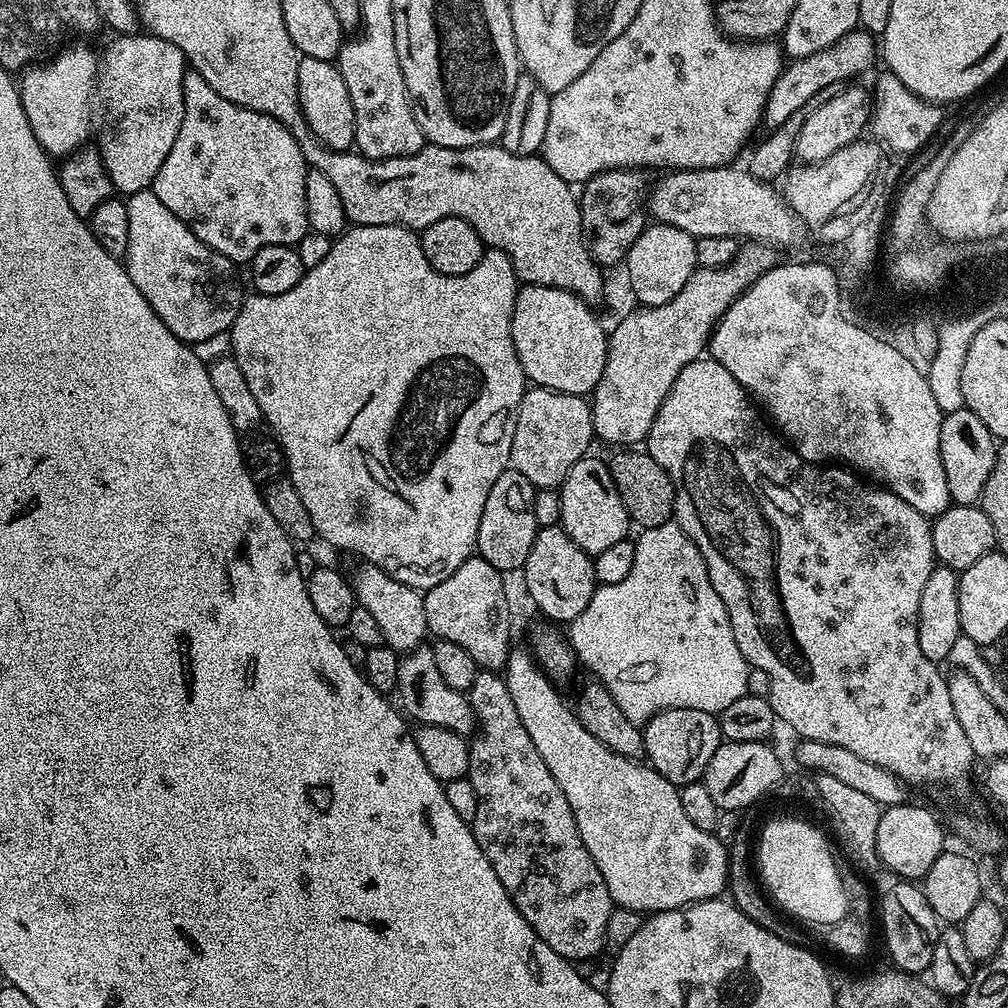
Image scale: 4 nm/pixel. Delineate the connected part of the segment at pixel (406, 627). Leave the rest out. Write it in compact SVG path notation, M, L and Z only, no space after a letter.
M366 562L360 567L362 568L356 572L356 580L354 576L356 603L359 607L370 610L370 615L378 622L378 630L382 630L384 644L390 648L396 644L393 651L399 654L413 652L421 647L425 643L424 636L429 635L423 595L417 589L390 578L390 574L373 564Z

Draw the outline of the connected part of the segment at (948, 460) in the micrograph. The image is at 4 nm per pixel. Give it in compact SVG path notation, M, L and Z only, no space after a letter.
M962 407L947 413L940 421L940 453L946 470L946 486L950 486L952 504L975 505L984 492L986 478L994 470L998 444L990 430L982 426L982 418Z

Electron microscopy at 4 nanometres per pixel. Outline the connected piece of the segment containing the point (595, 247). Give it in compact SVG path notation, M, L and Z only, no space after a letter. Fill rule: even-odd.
M615 168L599 172L583 185L580 202L580 220L584 223L588 251L601 266L621 263L627 257L630 246L646 227L646 208L642 201L650 188L643 171L634 168ZM645 216L645 220L644 220ZM596 235L596 236L592 236Z

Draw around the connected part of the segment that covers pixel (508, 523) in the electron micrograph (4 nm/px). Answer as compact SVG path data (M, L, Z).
M512 467L498 474L490 495L486 498L486 506L482 506L482 522L478 522L478 538L476 539L476 552L490 566L494 566L502 574L509 574L515 570L523 569L526 558L530 554L530 546L534 546L534 538L538 525L534 518L534 498L538 489L518 474Z

